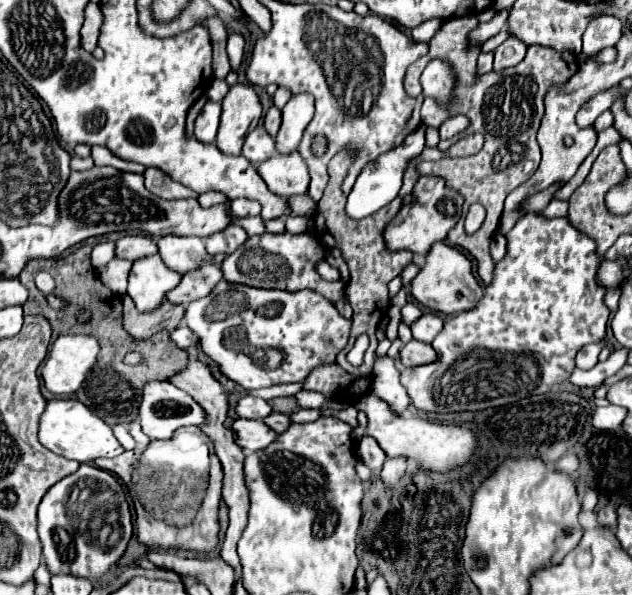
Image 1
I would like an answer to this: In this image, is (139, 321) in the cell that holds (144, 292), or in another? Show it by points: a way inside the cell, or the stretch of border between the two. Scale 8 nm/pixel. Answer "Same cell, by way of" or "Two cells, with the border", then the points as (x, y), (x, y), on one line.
Two cells, with the border (127, 293), (127, 295), (130, 296), (130, 298), (134, 301), (135, 307), (140, 312), (149, 312), (155, 310), (163, 301), (165, 301)

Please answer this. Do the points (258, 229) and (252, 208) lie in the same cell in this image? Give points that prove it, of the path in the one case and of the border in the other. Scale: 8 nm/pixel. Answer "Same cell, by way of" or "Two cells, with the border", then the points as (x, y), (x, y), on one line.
Two cells, with the border (231, 201), (230, 208), (232, 209), (232, 214), (234, 214), (234, 216), (237, 216), (238, 218), (256, 217), (261, 215)

